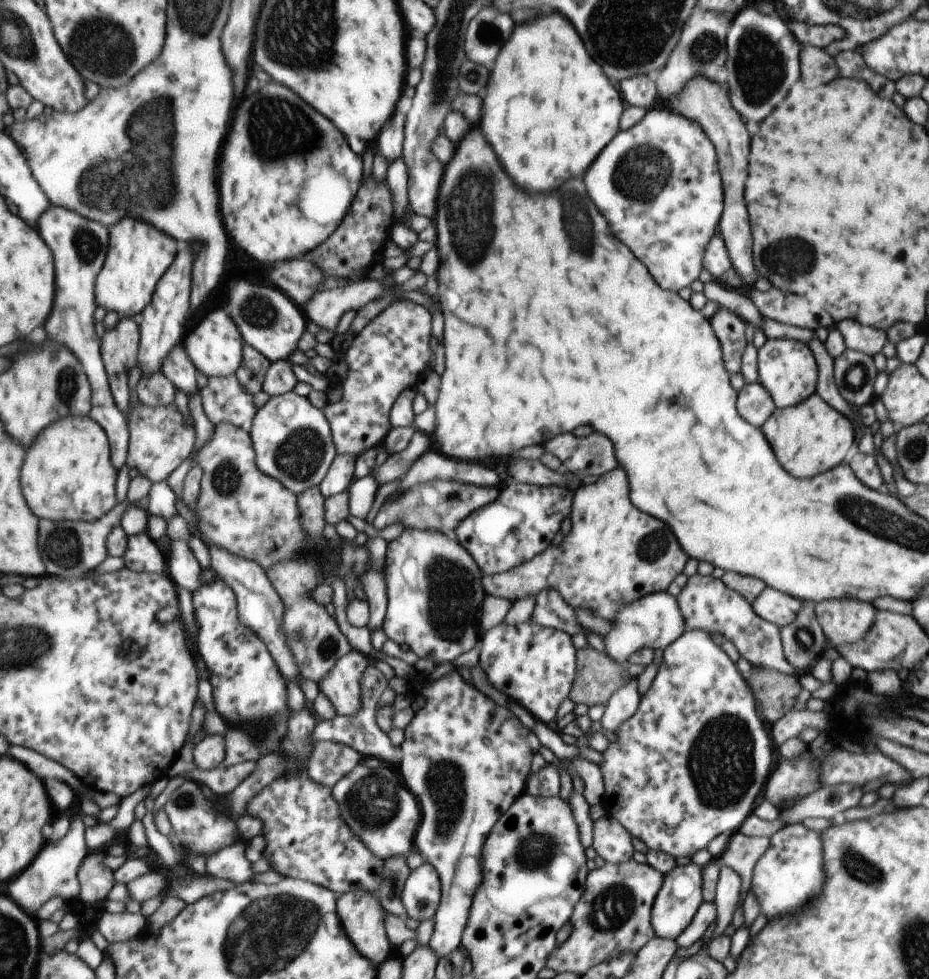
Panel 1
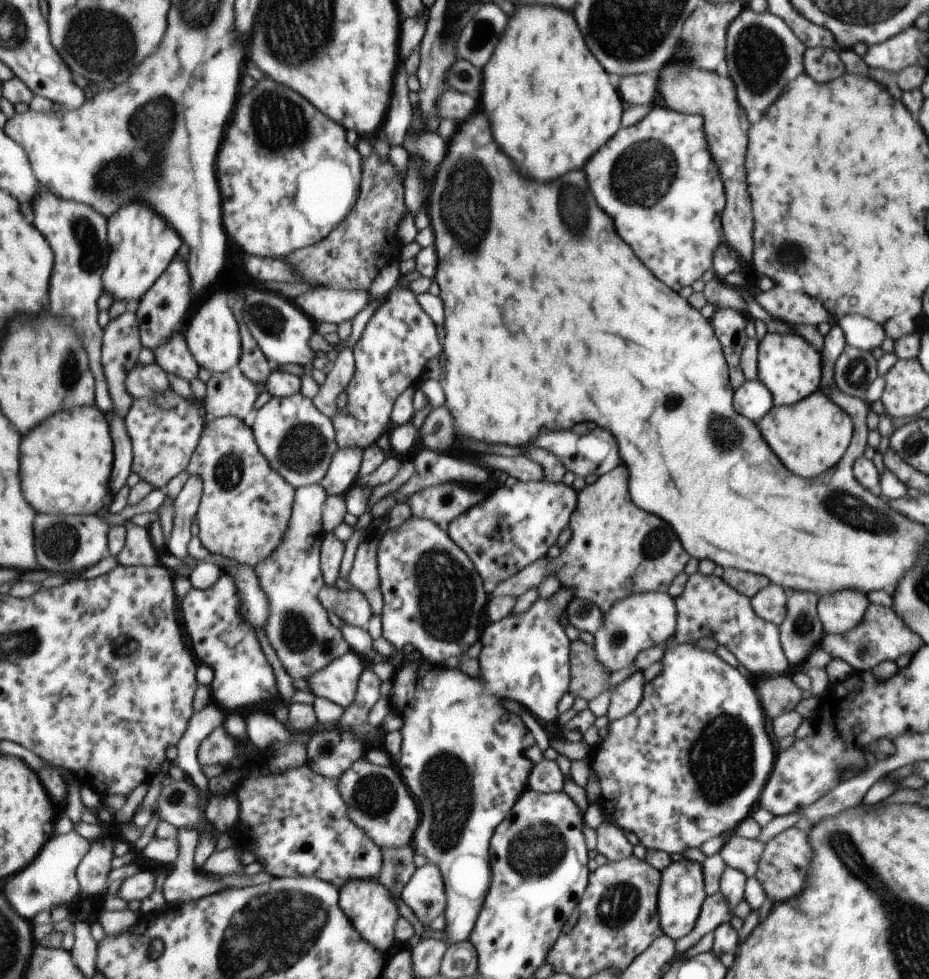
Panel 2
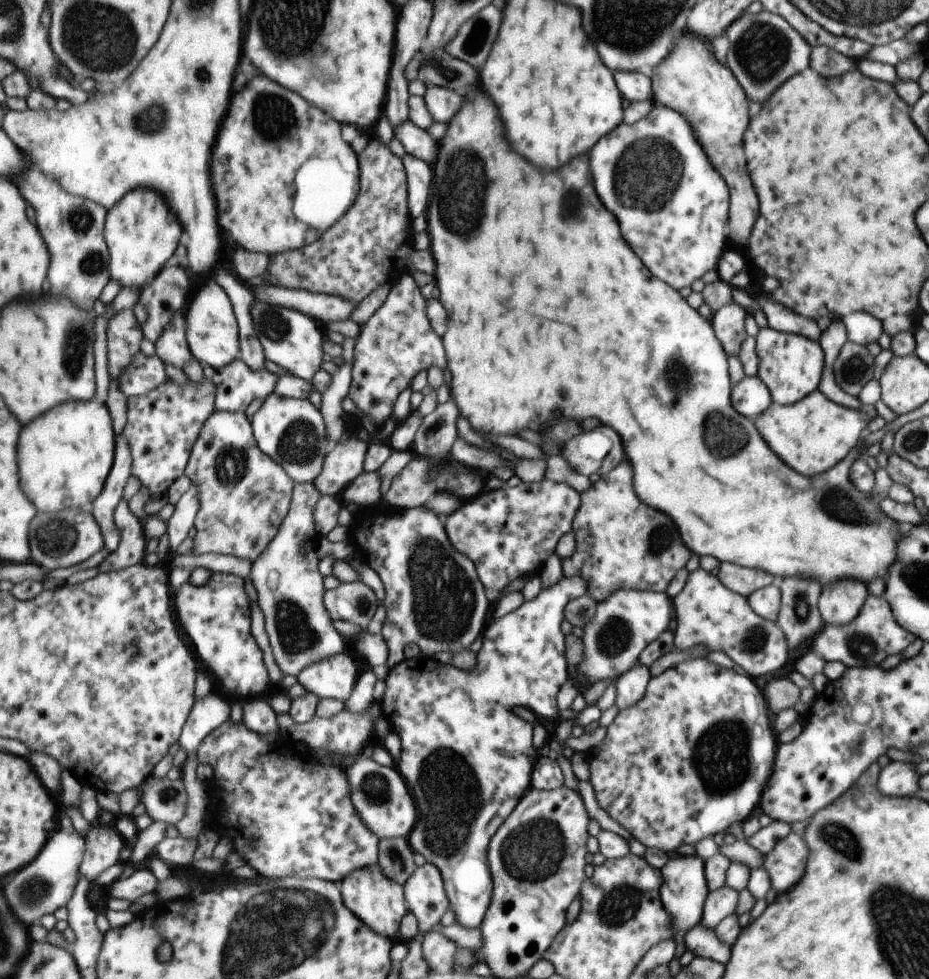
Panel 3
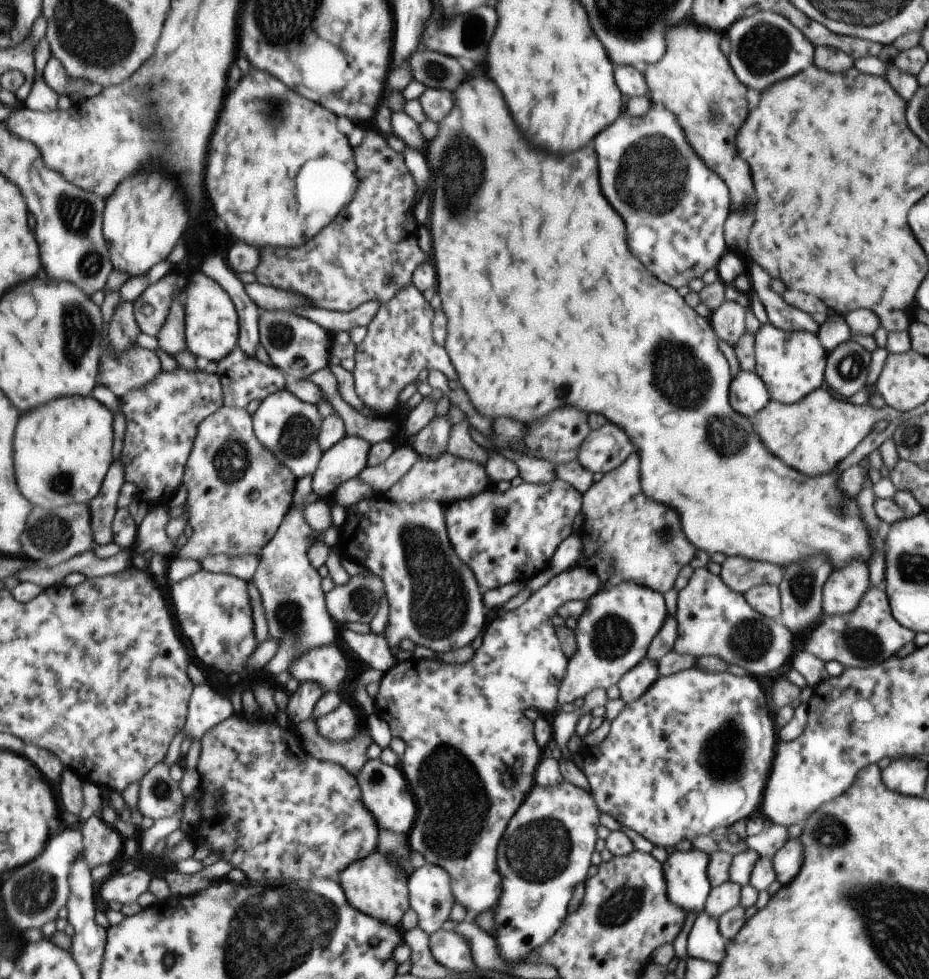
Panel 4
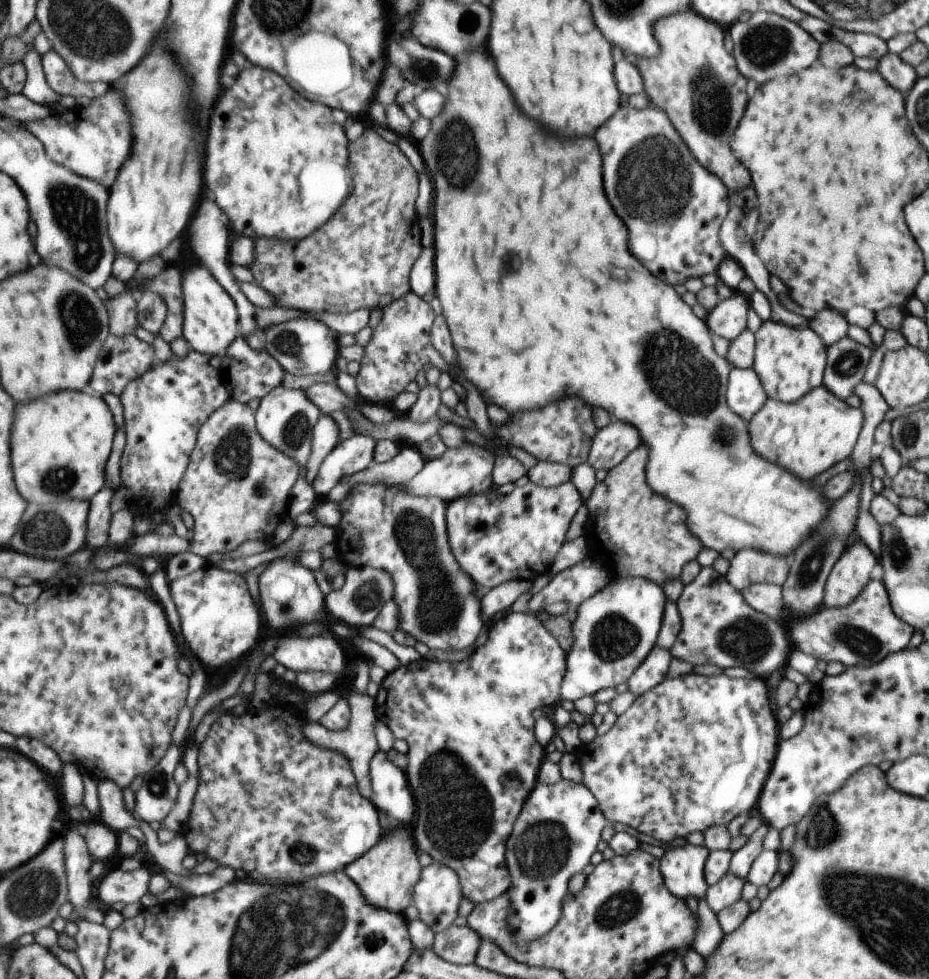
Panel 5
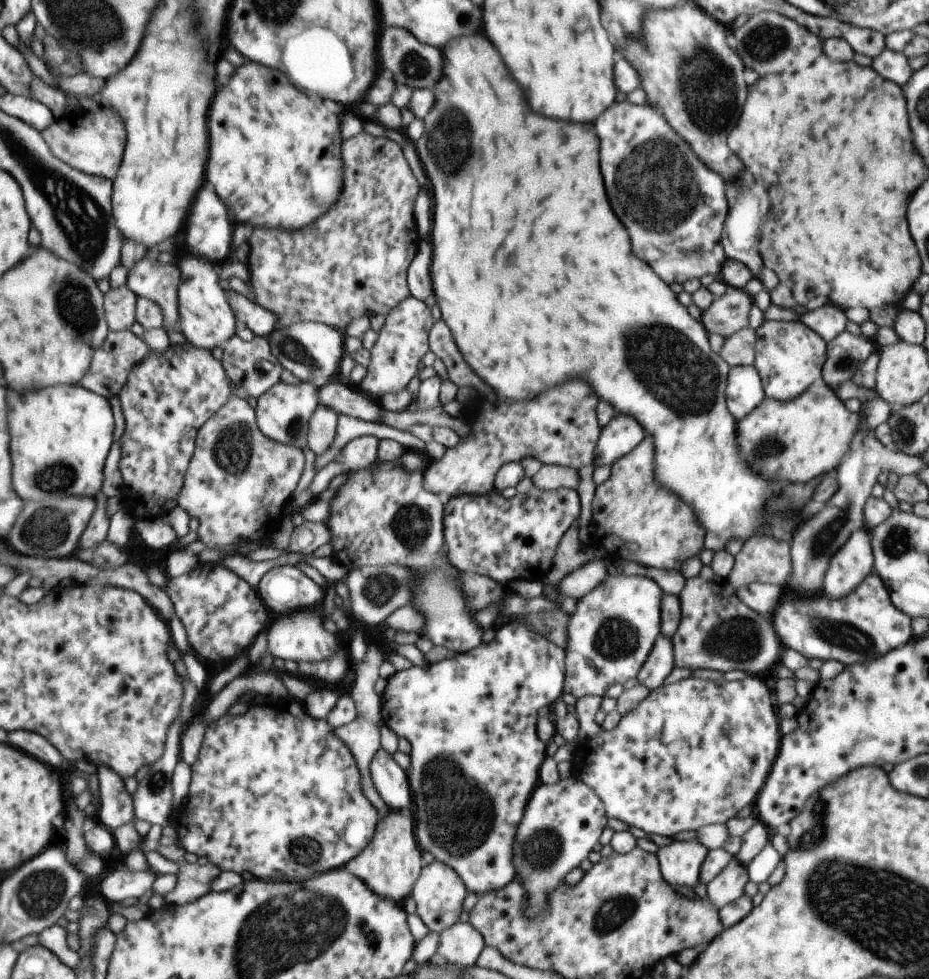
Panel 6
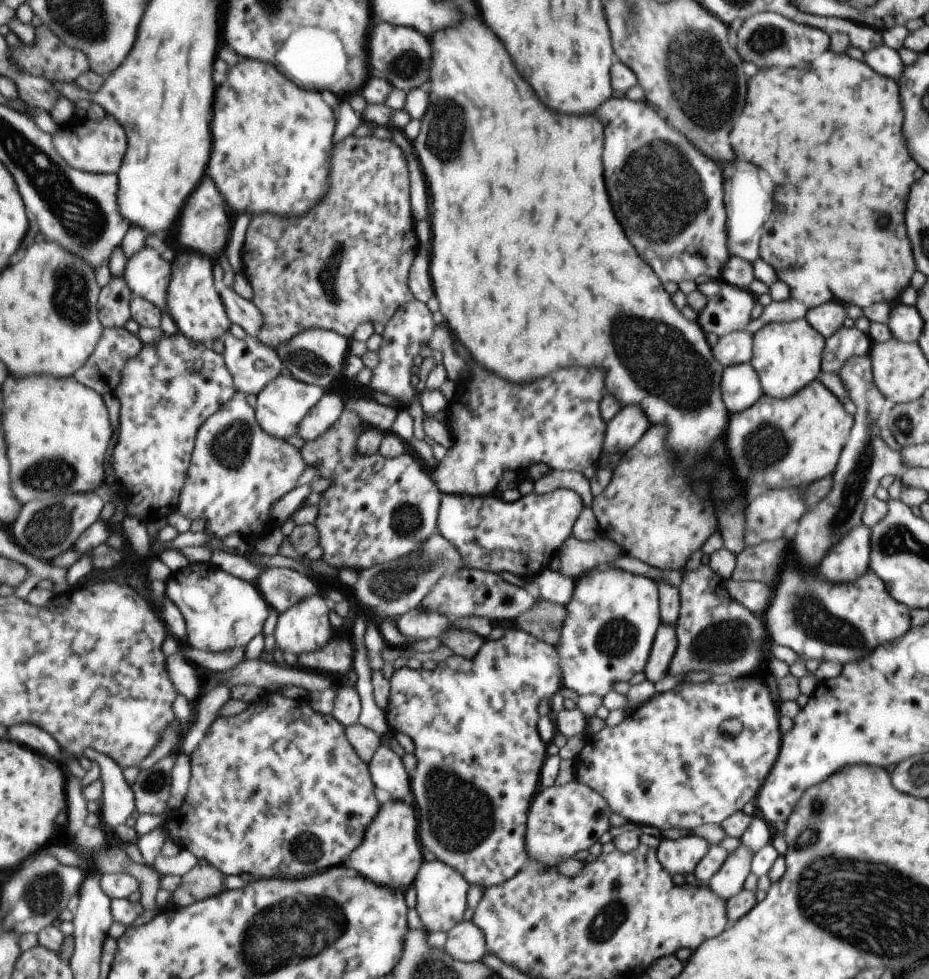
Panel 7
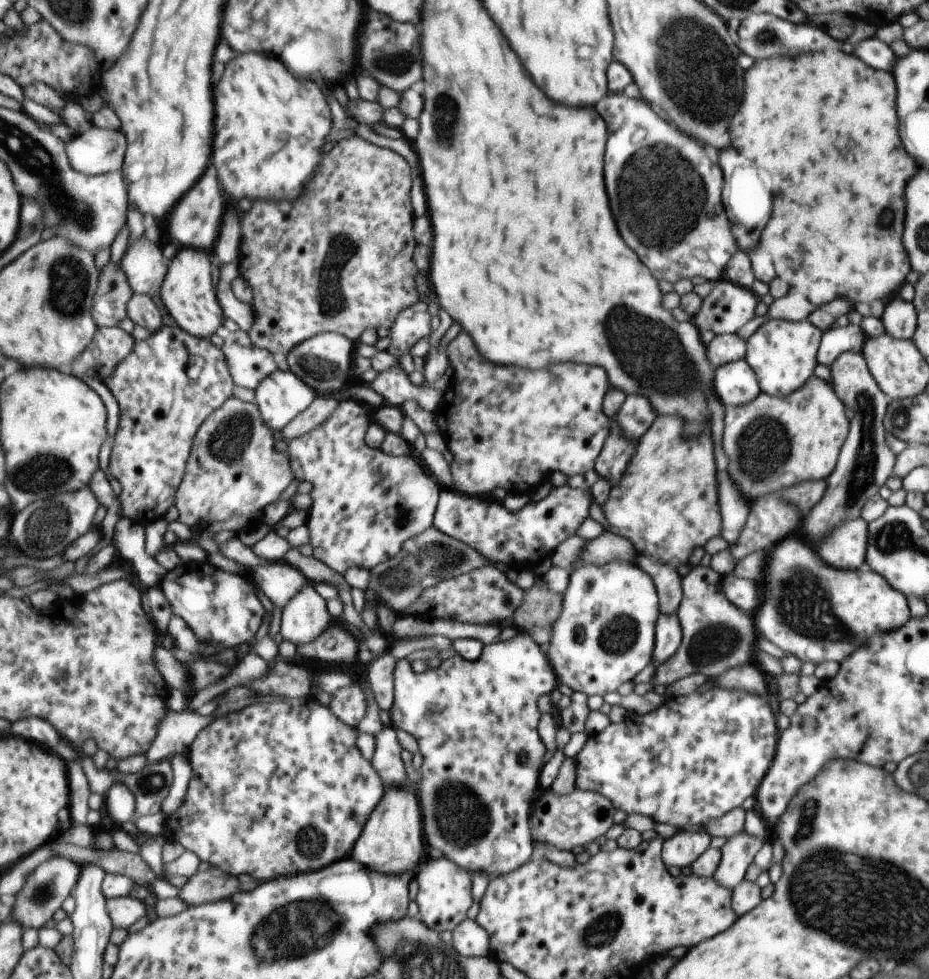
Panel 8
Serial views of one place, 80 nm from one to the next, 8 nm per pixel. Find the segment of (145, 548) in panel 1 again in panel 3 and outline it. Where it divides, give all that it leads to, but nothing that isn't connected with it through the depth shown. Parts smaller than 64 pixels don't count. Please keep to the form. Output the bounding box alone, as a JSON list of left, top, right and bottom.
[95,502,147,573]

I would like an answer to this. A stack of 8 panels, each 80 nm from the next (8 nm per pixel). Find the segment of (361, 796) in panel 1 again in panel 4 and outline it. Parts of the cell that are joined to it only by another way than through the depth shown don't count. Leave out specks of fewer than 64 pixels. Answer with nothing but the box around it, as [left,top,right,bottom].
[355,757,415,834]

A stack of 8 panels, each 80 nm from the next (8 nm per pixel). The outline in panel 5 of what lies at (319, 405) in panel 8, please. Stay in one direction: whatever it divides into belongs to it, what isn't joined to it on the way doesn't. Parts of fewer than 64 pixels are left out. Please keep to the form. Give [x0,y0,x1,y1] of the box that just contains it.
[308,412,340,481]

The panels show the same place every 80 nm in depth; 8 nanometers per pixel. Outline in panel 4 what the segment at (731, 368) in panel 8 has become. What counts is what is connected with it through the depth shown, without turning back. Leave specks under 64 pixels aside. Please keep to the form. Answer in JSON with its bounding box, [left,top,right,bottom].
[728,371,769,419]

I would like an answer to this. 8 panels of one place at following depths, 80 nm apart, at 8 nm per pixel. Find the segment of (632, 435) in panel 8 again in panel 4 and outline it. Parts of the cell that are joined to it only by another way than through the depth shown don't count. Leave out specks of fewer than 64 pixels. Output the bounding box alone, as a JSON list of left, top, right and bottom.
[575,424,631,474]

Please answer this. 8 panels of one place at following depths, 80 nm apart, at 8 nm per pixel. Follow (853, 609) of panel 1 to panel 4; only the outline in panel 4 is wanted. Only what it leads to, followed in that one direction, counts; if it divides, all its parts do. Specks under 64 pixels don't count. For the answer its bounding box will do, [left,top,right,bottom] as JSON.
[825,560,869,615]

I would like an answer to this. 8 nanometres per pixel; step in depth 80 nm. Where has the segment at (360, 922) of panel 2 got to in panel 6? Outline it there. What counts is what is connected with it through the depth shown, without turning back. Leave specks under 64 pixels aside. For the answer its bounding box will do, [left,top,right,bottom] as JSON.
[344,810,421,904]

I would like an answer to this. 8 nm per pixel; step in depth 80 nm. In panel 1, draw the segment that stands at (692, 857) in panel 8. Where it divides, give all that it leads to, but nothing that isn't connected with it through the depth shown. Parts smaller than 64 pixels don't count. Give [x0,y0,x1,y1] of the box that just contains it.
[650,862,703,940]

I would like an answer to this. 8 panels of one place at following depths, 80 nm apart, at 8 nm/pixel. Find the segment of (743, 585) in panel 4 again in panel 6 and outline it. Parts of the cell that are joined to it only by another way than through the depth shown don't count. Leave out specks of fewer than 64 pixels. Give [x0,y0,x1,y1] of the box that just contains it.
[725,536,789,589]

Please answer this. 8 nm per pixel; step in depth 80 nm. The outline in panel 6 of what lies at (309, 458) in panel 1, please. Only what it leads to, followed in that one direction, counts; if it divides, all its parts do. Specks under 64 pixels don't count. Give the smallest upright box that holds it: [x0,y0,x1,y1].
[256,381,320,446]

